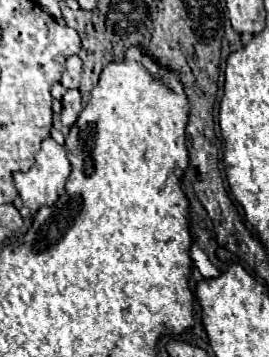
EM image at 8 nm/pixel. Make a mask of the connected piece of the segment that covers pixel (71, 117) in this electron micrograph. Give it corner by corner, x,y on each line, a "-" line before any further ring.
68,89
62,97
62,123
66,127
72,127
74,121
78,119
80,111
82,111
82,97
78,89

